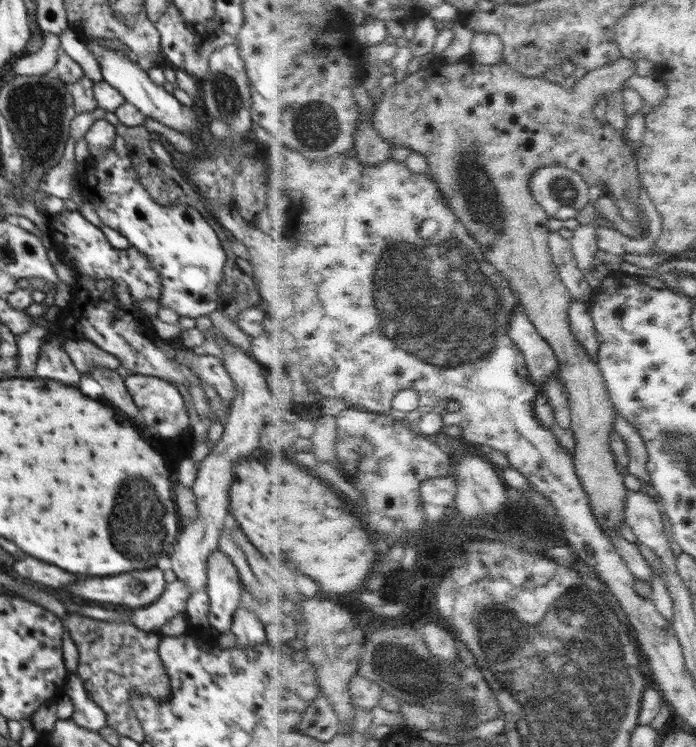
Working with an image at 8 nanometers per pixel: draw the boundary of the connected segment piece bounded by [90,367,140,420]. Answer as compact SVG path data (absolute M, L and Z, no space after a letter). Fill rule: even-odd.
M94 367L90 371L90 376L100 384L102 392L104 392L104 398L106 398L112 406L120 408L122 412L126 412L126 414L128 414L130 418L134 418L134 420L140 418L140 411L126 388L125 380L123 380L115 370L104 367Z

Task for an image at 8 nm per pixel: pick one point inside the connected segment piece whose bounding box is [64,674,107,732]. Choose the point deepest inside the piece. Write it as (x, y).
(87, 714)

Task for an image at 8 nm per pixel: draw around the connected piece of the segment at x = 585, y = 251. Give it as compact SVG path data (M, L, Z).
M592 223L579 225L574 231L571 241L581 269L587 273L595 268L596 256L600 252L599 247L599 225Z

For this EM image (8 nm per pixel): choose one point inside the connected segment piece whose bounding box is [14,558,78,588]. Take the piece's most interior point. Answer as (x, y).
(47, 574)

